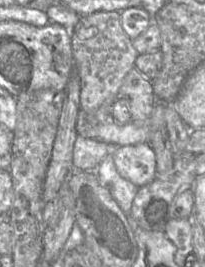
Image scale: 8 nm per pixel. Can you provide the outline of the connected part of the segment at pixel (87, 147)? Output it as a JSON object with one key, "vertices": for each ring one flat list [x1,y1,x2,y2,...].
{"vertices":[[77,136,73,149,74,169,95,172,101,161,115,147,119,146,111,146,101,141]]}

